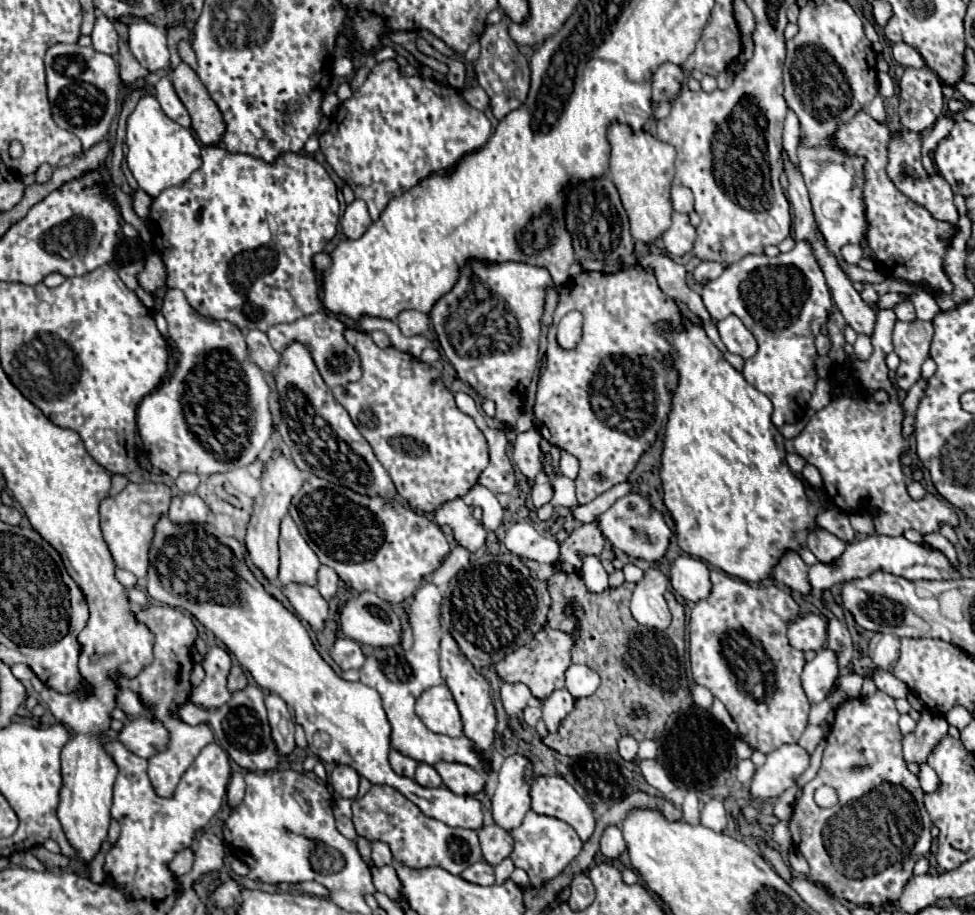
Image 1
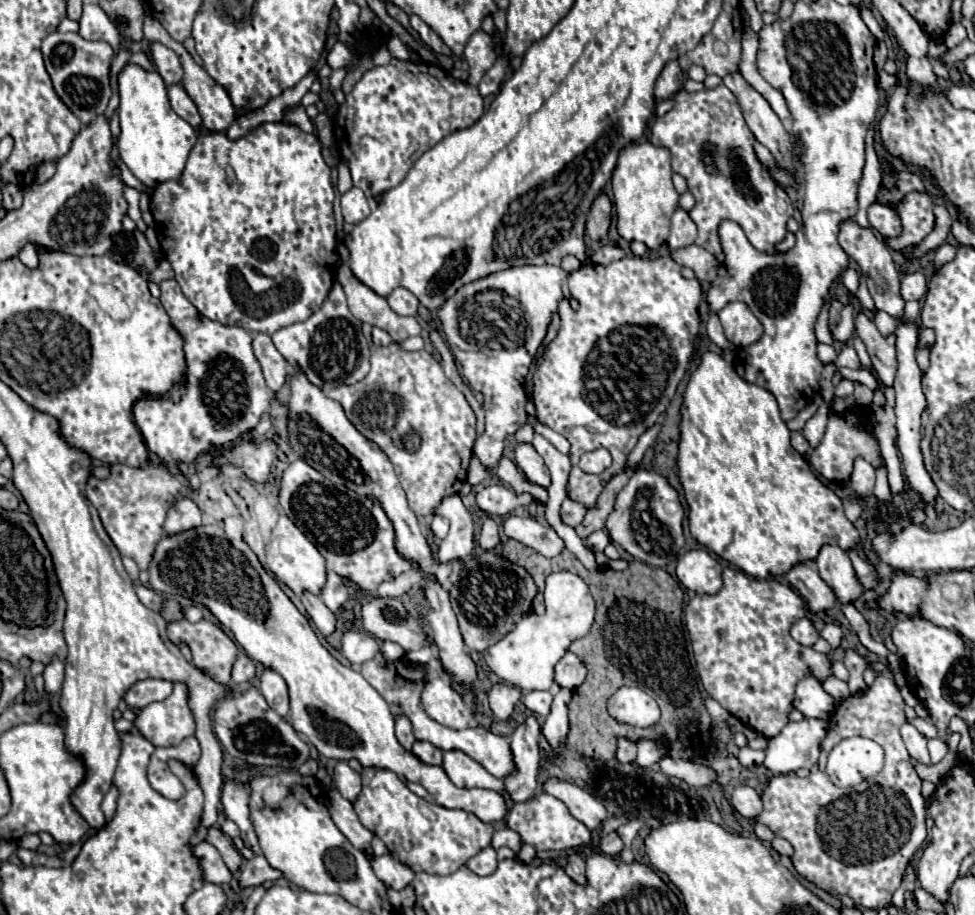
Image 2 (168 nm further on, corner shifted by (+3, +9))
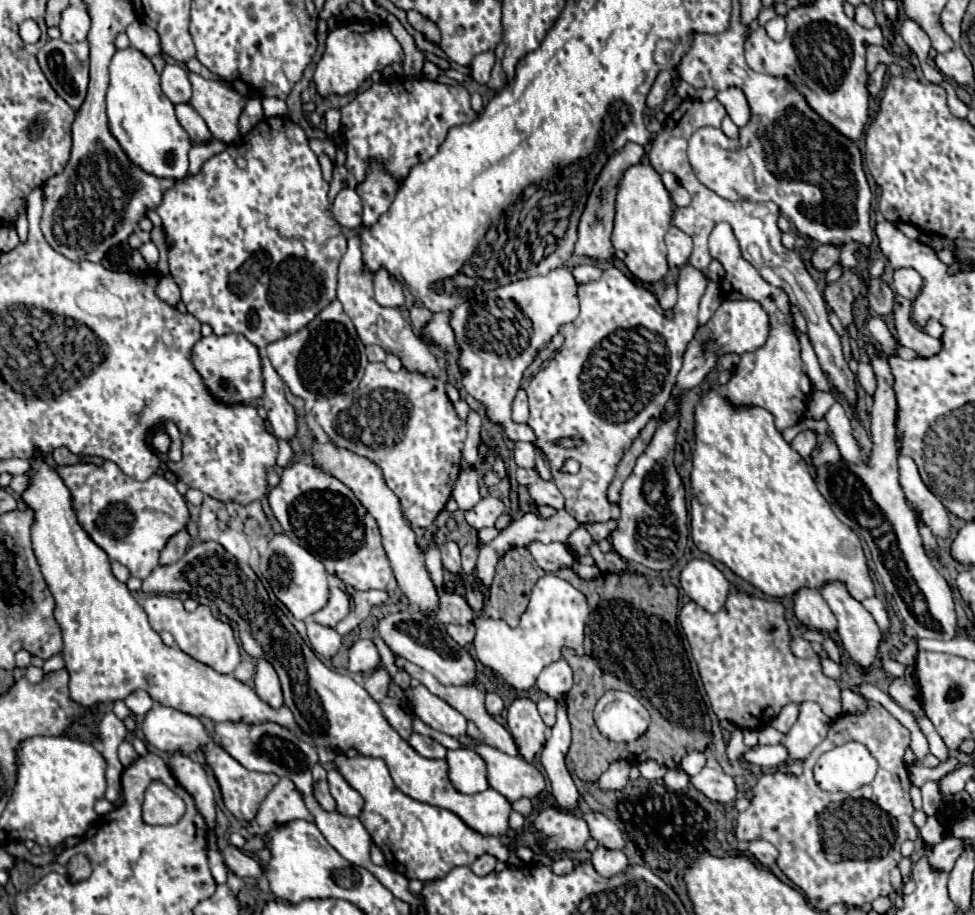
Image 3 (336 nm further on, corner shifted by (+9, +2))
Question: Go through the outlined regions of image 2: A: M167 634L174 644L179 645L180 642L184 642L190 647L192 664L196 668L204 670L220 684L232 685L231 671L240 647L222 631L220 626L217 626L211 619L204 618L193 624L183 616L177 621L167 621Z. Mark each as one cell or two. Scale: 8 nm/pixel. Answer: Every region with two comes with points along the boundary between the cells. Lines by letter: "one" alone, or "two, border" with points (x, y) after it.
A: one

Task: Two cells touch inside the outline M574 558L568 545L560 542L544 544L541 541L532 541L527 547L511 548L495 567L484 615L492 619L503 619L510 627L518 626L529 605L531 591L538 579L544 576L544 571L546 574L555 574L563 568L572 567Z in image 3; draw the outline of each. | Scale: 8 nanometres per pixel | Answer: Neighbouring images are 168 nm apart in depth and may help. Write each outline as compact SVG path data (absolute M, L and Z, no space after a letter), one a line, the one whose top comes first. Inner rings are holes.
M532 541L527 546L527 551L546 574L555 574L563 568L572 567L575 558L568 545L560 542L544 544Z
M527 547L511 548L495 567L493 583L488 588L489 600L487 600L484 615L492 619L503 619L510 627L518 626L521 616L529 605L531 591L542 576L544 576L544 570L536 564Z

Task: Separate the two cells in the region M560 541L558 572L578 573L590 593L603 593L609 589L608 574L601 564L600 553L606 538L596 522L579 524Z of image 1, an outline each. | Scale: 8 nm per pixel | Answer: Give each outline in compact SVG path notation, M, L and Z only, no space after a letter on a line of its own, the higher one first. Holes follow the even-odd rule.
M596 522L579 524L569 535L560 541L559 558L556 561L558 572L578 573L583 565L583 556L600 556L606 538L599 531Z
M583 556L583 565L578 574L590 593L603 593L609 589L608 574L601 564L600 556Z

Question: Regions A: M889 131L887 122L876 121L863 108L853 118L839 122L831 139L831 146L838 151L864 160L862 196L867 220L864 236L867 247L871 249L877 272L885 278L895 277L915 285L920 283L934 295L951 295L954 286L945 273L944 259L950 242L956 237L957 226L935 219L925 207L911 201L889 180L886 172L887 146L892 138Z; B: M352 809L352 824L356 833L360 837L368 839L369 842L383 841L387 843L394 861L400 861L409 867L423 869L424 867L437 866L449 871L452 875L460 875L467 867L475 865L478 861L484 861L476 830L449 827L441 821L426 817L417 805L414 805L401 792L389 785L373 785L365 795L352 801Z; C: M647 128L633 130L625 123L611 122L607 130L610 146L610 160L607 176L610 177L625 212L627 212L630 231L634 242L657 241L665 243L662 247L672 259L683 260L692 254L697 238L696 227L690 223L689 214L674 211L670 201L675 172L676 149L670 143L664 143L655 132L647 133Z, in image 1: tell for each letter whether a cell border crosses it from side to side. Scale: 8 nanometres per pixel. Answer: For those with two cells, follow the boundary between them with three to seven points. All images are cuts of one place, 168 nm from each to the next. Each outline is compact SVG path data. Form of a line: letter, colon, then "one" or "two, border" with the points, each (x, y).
A: one
B: one
C: two, border (673, 210), (670, 215), (670, 224), (661, 234), (660, 239)

